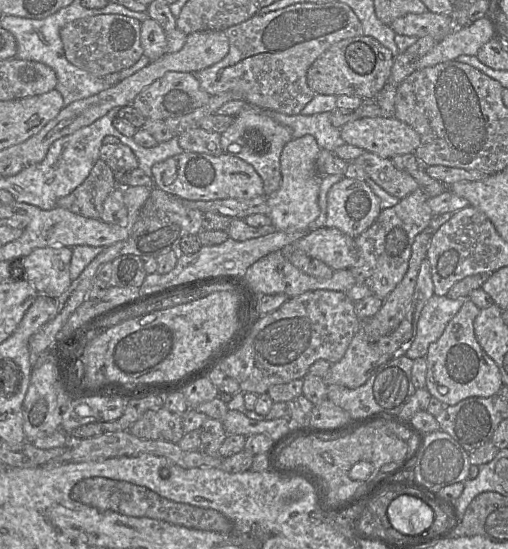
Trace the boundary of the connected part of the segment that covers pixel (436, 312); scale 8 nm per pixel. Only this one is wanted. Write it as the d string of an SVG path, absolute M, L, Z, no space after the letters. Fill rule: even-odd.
M433 295L421 311L415 338L406 352L412 360L426 357L429 345L443 334L449 321L459 312L467 299L450 299Z

